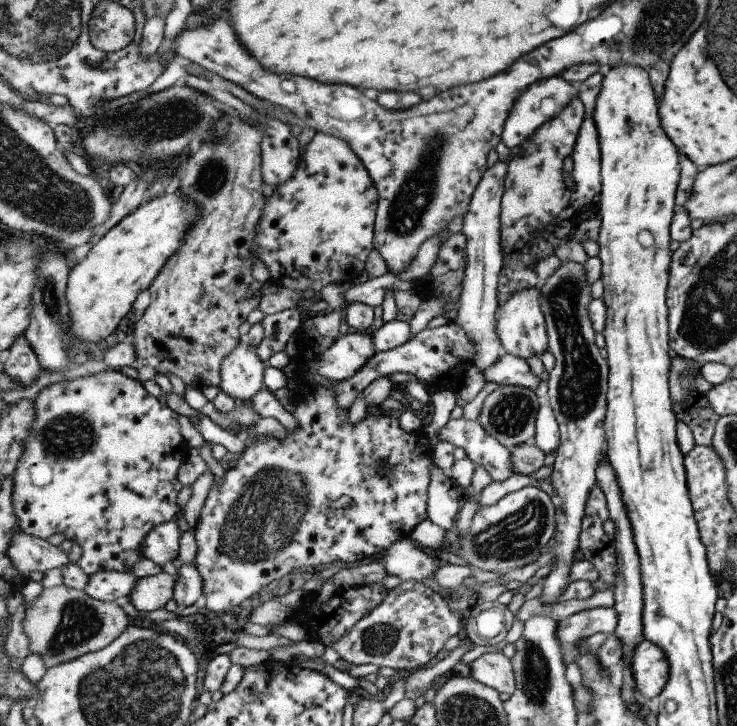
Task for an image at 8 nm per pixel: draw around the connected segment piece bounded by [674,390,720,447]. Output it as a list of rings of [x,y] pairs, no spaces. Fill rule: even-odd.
[[[693,390],[685,403],[674,404],[678,421],[685,422],[694,433],[696,445],[711,447],[720,415],[713,409],[707,394]]]

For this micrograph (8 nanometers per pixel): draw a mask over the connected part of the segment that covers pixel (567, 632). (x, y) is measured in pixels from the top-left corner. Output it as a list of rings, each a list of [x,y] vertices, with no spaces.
[[[614,607],[581,611],[559,622],[559,644],[569,648],[594,634],[604,633],[610,636],[615,634],[618,625],[619,614]]]

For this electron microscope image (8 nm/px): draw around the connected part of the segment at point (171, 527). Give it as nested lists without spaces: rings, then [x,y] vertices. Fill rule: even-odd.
[[[176,521],[162,523],[146,536],[142,556],[159,566],[169,561],[178,565],[181,536],[181,528]]]

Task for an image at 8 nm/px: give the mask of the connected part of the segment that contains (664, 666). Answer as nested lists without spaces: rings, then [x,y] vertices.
[[[644,639],[633,654],[633,674],[640,698],[648,700],[665,690],[671,680],[670,658],[659,644]]]

